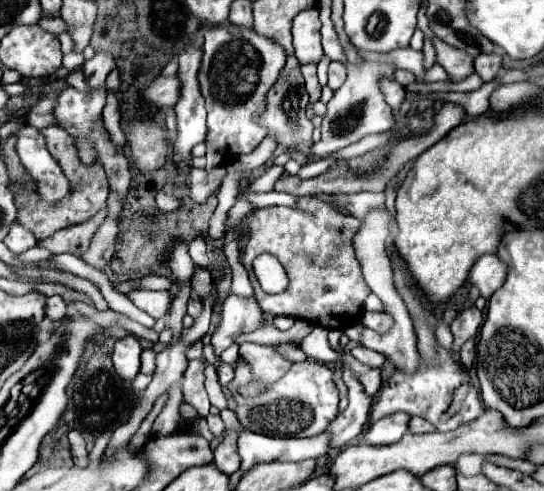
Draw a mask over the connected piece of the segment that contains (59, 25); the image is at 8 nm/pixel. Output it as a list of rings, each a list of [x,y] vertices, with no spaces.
[[[42,17],[40,19],[40,27],[44,27],[46,31],[50,31],[50,33],[64,33],[64,31],[68,31],[70,27],[68,27],[68,23],[62,19],[62,17]]]

